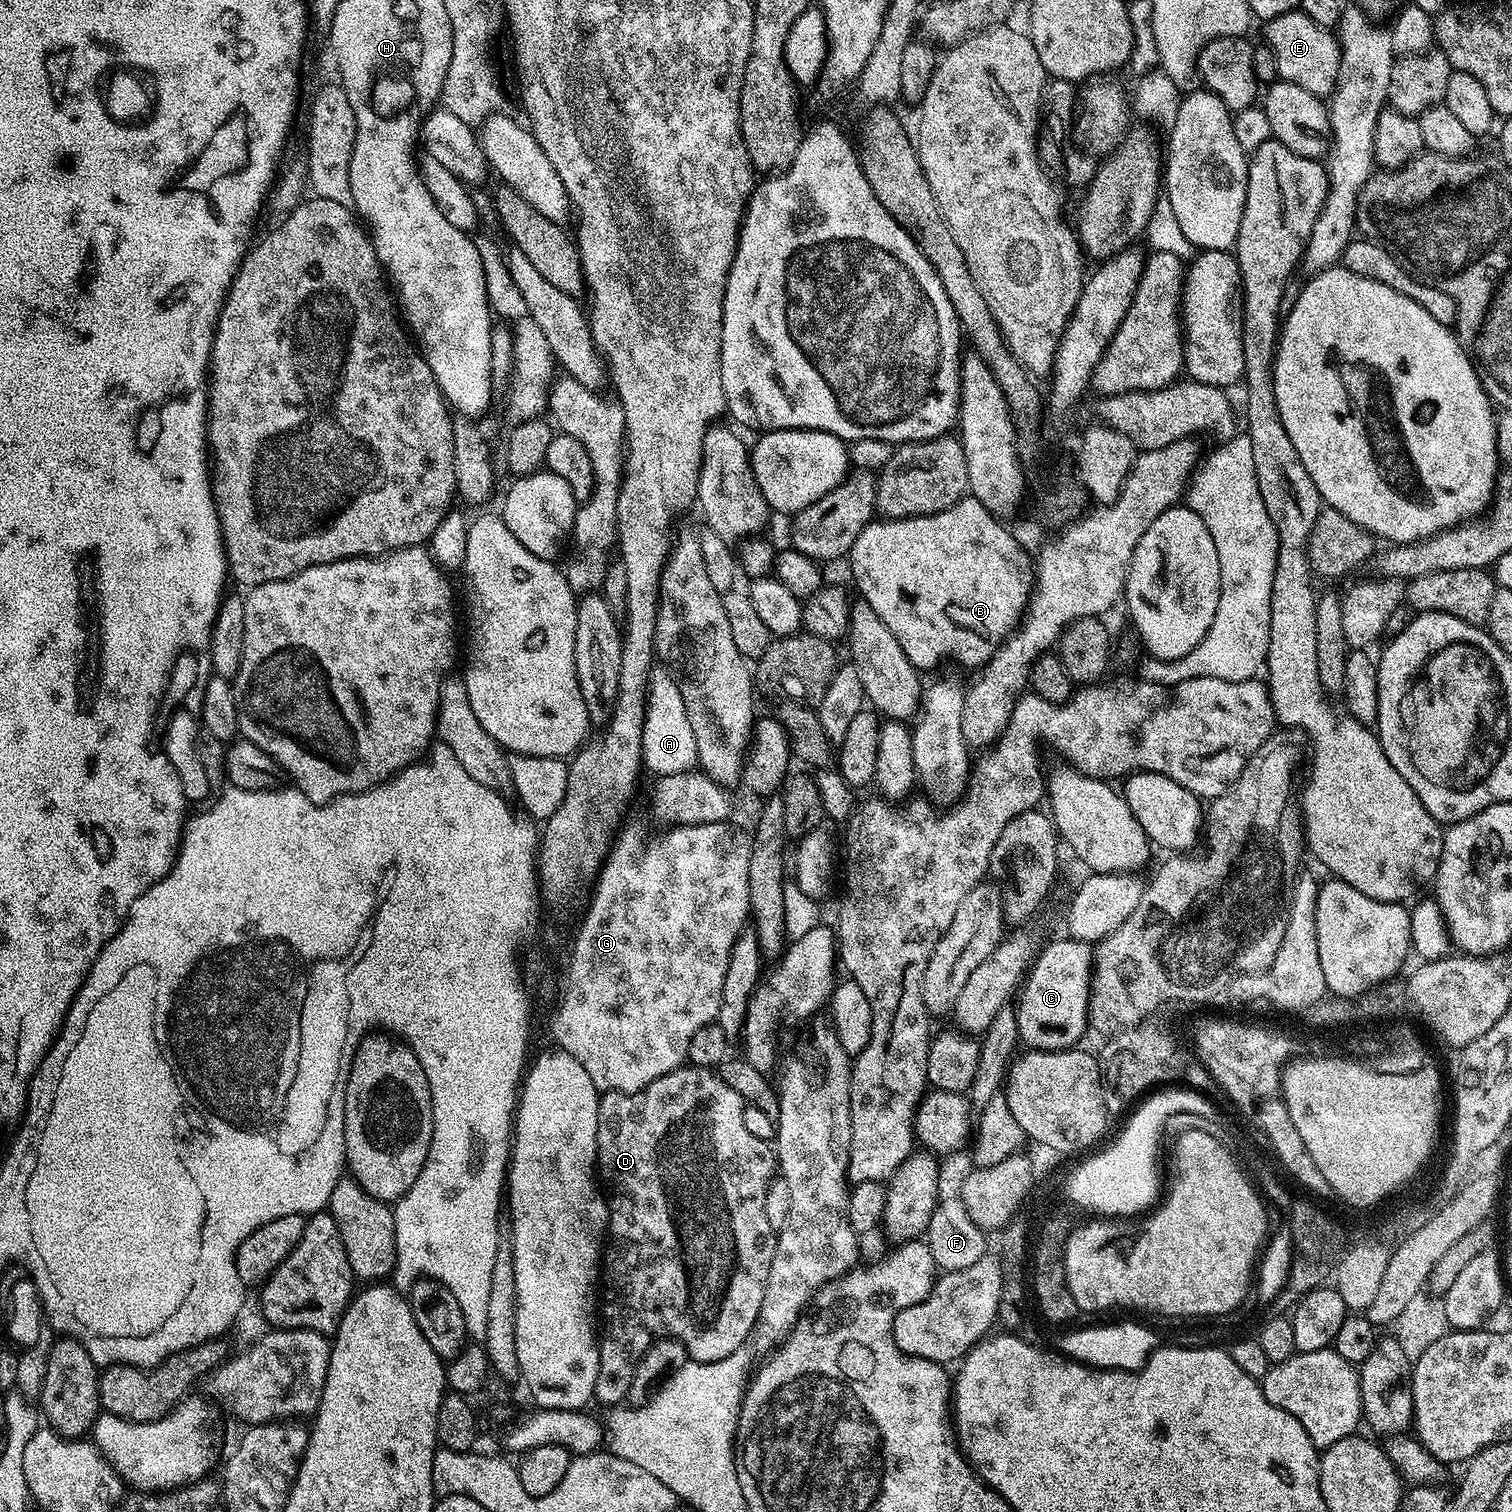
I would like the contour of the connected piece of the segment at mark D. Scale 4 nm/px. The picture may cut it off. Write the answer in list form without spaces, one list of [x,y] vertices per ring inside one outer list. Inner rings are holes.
[[[695,1066],[675,1068],[672,1072],[662,1074],[662,1078],[654,1078],[654,1082],[637,1092],[608,1090],[601,1095],[596,1162],[599,1179],[606,1189],[608,1231],[602,1249],[602,1327],[598,1332],[598,1378],[592,1391],[595,1403],[625,1403],[630,1390],[630,1378],[634,1378],[634,1366],[639,1362],[640,1355],[652,1345],[654,1338],[681,1340],[689,1357],[697,1364],[716,1362],[745,1347],[752,1327],[756,1324],[757,1314],[760,1313],[762,1294],[766,1290],[770,1266],[776,1253],[777,1233],[770,1226],[770,1218],[766,1218],[766,1190],[778,1168],[773,1145],[762,1138],[754,1138],[754,1134],[746,1130],[742,1119],[745,1107],[746,1101],[740,1097],[738,1090],[732,1090],[726,1084],[723,1075],[710,1068]]]

